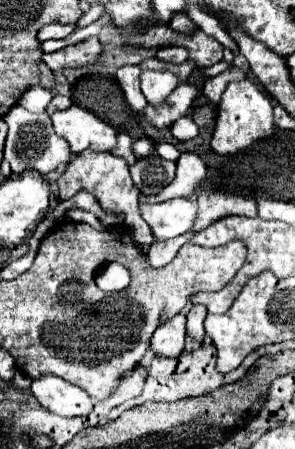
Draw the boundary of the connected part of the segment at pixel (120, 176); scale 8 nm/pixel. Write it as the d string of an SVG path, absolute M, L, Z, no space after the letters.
M80 152L76 154L76 158L68 164L66 172L58 178L58 192L60 192L60 200L68 200L72 198L76 192L80 190L88 190L90 194L94 194L100 204L104 206L106 212L124 212L126 214L126 226L132 232L134 242L140 246L140 250L144 254L148 254L148 248L152 244L152 232L148 230L148 224L142 220L140 210L138 210L138 196L140 192L136 190L136 186L132 184L130 172L128 172L128 164L124 158L118 158L110 152Z

